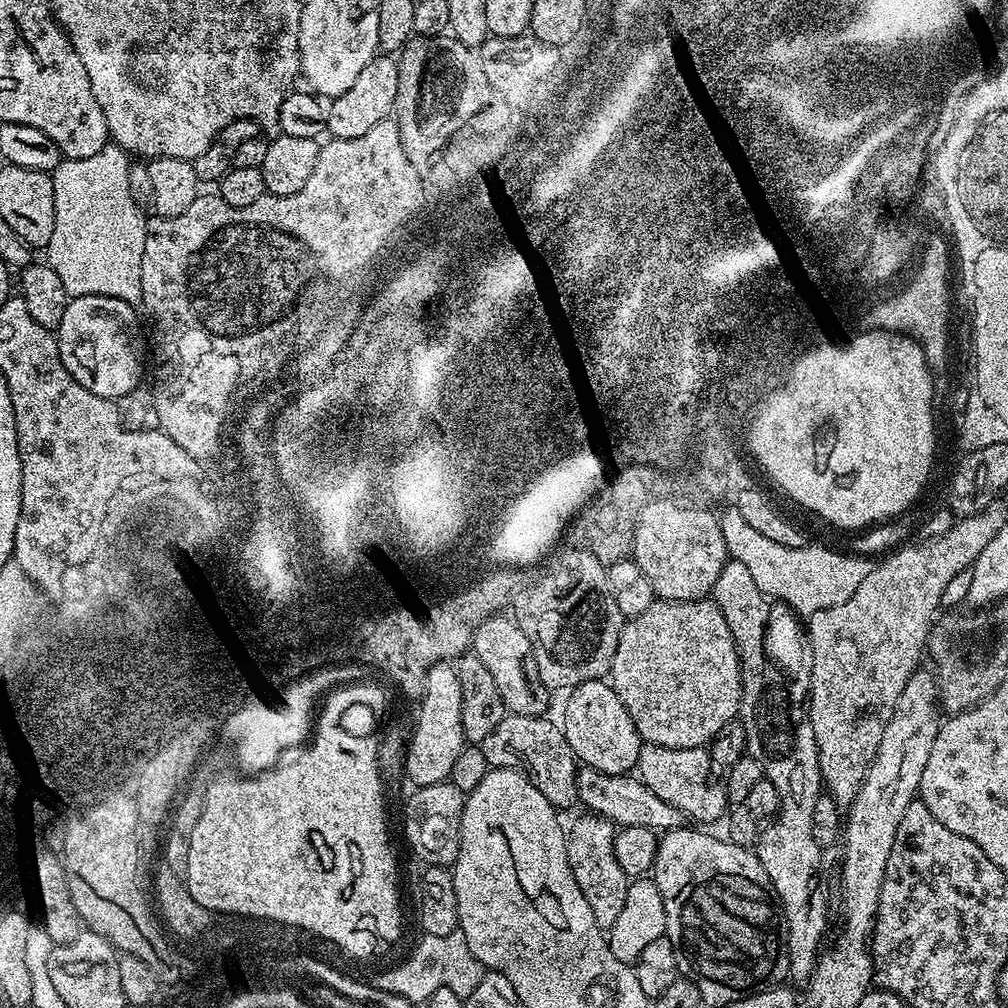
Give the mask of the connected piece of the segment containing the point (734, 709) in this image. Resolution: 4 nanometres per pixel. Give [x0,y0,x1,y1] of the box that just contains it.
[610,598,742,748]

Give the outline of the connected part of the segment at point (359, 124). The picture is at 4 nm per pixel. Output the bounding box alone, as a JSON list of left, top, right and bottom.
[327,54,402,140]

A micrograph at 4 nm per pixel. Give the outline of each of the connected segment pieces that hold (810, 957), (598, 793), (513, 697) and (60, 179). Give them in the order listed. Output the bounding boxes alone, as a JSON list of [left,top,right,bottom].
[[754,722,828,986],[576,767,686,833],[471,614,550,716],[46,143,148,306]]

